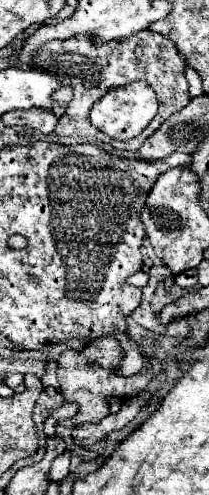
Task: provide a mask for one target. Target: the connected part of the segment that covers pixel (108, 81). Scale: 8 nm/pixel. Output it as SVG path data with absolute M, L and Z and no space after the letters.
M141 30L125 40L109 40L97 44L93 38L73 36L67 40L53 40L41 46L41 50L33 56L31 68L41 68L59 76L75 78L75 98L65 108L65 114L59 118L55 132L60 136L96 136L99 131L91 126L89 112L93 104L107 94L107 90L121 86L121 82L147 82L159 100L159 112L151 124L151 130L157 130L171 114L179 112L187 106L187 80L185 70L187 62L179 54L177 46L151 30Z

